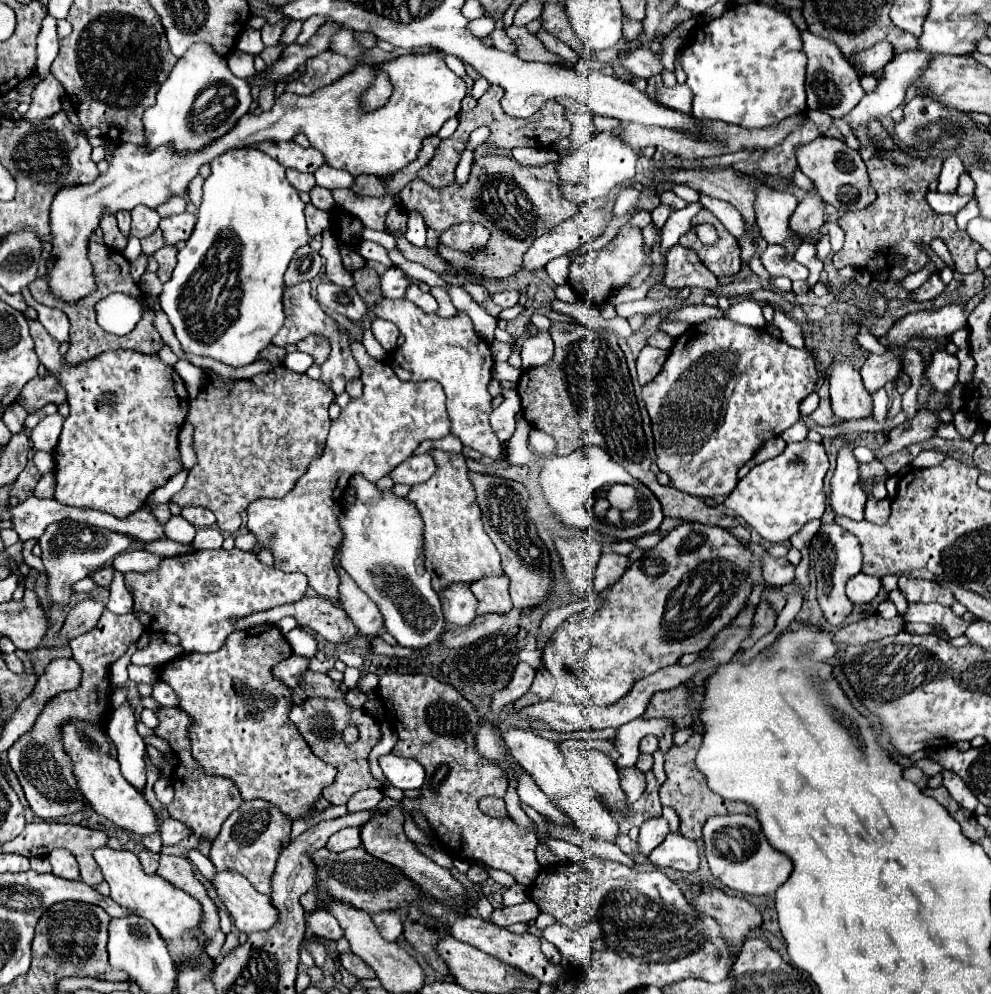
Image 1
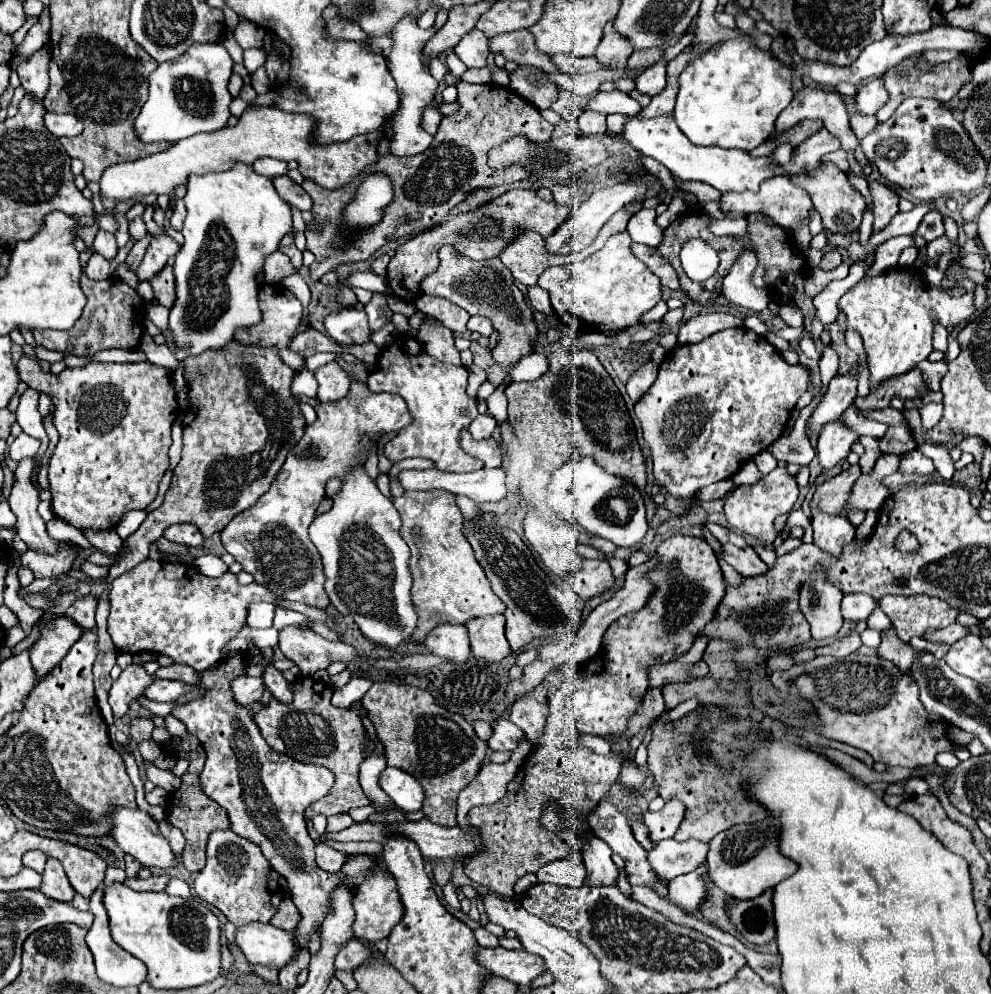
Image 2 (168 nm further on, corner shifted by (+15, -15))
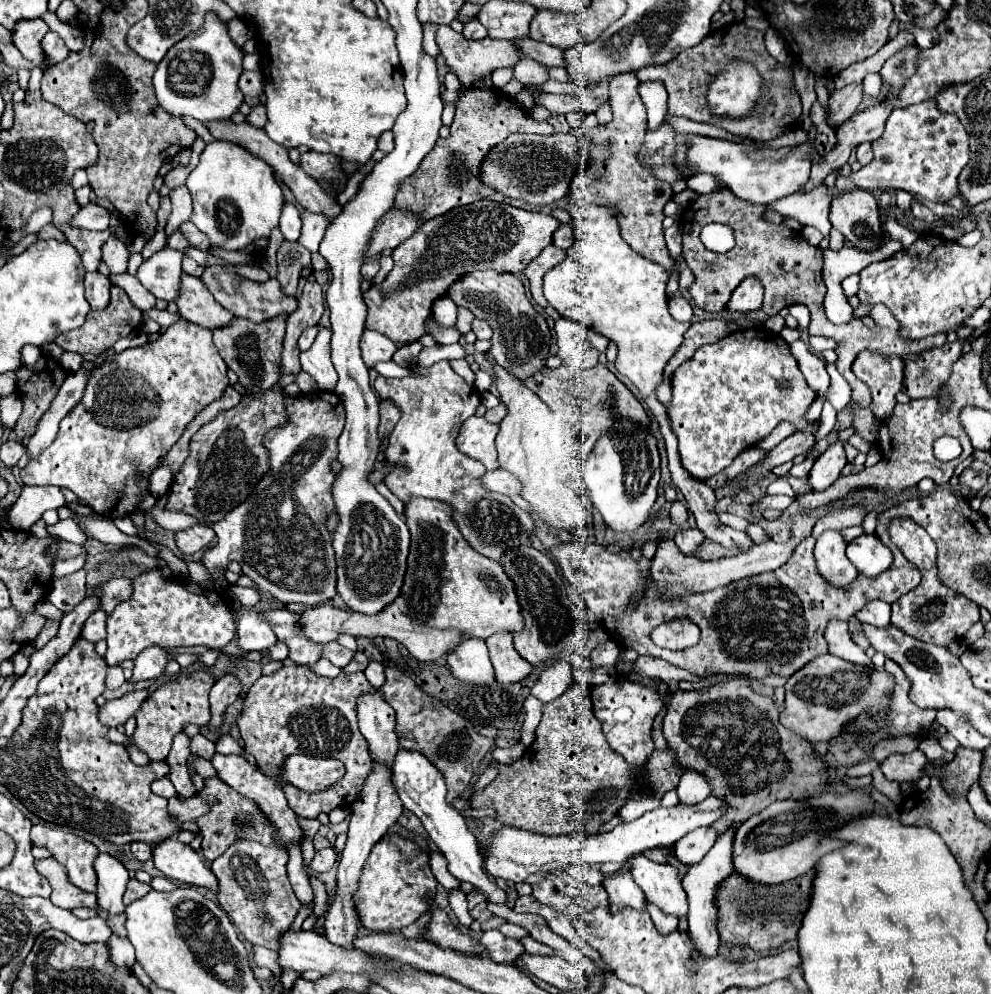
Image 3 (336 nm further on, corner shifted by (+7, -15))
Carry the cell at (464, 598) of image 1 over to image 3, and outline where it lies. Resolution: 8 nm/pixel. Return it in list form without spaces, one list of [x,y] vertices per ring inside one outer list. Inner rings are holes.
[[[465,639],[457,647],[457,651],[451,651],[447,655],[447,663],[451,667],[451,673],[463,683],[491,685],[495,681],[487,645],[481,639]]]

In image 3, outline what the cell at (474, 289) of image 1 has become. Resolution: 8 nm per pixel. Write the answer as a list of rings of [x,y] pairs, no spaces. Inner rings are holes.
[[[457,307],[457,329],[465,335],[465,333],[469,333],[471,331],[471,323],[473,323],[473,315],[471,315],[471,311],[469,309],[465,309],[465,307]]]

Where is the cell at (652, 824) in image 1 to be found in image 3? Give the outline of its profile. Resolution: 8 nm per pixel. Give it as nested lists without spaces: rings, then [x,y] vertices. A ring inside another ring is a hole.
[[[685,771],[679,781],[677,793],[683,803],[699,803],[711,793],[711,787],[705,775],[701,775],[699,771]]]

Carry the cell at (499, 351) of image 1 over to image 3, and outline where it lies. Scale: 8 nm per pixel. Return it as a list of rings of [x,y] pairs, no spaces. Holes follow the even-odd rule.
[[[475,271],[461,277],[449,291],[449,299],[455,305],[463,305],[473,311],[475,317],[487,321],[493,329],[491,355],[503,367],[507,367],[515,377],[529,379],[545,369],[545,359],[549,357],[549,339],[545,317],[541,317],[525,297],[525,287],[519,277],[497,271]]]

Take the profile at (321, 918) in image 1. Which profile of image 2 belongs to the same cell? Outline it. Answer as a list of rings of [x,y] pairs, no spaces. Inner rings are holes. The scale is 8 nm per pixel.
[[[351,939],[349,943],[345,943],[345,947],[341,947],[341,951],[337,953],[337,959],[335,959],[335,967],[337,969],[347,969],[347,971],[353,971],[357,969],[359,965],[371,961],[371,953],[361,945],[357,943],[355,939]]]

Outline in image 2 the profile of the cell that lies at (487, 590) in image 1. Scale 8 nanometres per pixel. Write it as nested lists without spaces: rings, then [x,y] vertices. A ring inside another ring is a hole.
[[[483,615],[477,619],[469,619],[469,623],[465,623],[473,655],[477,659],[501,661],[509,655],[511,649],[505,639],[503,625],[505,625],[503,615]]]

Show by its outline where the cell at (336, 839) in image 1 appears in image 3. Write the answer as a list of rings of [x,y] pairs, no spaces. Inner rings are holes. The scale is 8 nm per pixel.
[[[333,847],[321,849],[321,851],[317,851],[315,857],[311,859],[309,869],[315,871],[315,873],[325,873],[325,871],[329,871],[329,869],[335,865],[335,861],[337,861],[337,853],[333,851]]]

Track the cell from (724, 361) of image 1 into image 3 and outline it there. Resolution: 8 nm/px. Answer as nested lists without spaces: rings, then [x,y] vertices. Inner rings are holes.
[[[753,327],[753,329],[739,329],[735,333],[729,333],[717,343],[703,345],[695,351],[695,355],[677,367],[673,373],[673,401],[671,407],[667,407],[671,427],[675,435],[679,437],[679,453],[683,467],[695,477],[695,479],[709,479],[711,475],[719,473],[731,461],[747,447],[753,447],[761,439],[765,439],[781,419],[795,425],[795,431],[803,431],[811,421],[805,419],[807,409],[815,401],[815,391],[807,385],[803,373],[797,367],[795,357],[789,351],[789,345],[783,341],[779,333],[773,333],[765,327]],[[787,377],[793,385],[791,389],[779,389],[777,379]]]

